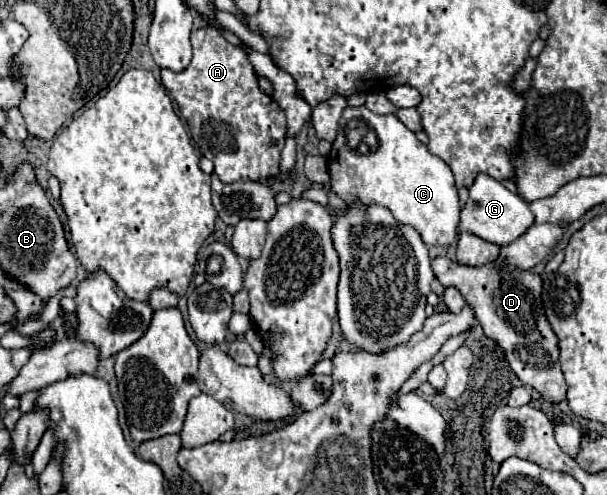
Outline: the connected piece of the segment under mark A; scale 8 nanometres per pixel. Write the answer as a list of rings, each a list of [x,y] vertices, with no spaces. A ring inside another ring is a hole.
[[[202,27],[192,31],[192,49],[194,55],[188,69],[180,73],[162,69],[162,85],[178,103],[200,153],[214,163],[214,171],[222,183],[236,183],[244,179],[264,181],[270,177],[278,177],[280,153],[286,139],[286,115],[280,105],[258,87],[258,77],[246,53],[230,45],[214,27]]]

